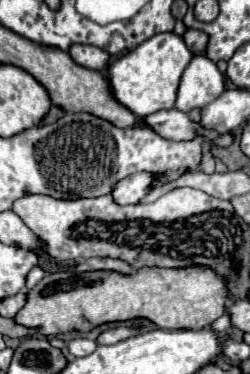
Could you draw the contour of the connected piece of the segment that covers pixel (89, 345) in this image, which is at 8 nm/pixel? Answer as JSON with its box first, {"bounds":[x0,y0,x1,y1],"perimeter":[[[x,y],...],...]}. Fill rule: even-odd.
{"bounds":[67,339,97,357],"perimeter":[[[73,339],[67,343],[67,347],[73,357],[85,357],[87,353],[91,353],[97,347],[97,343],[91,339]]]}

